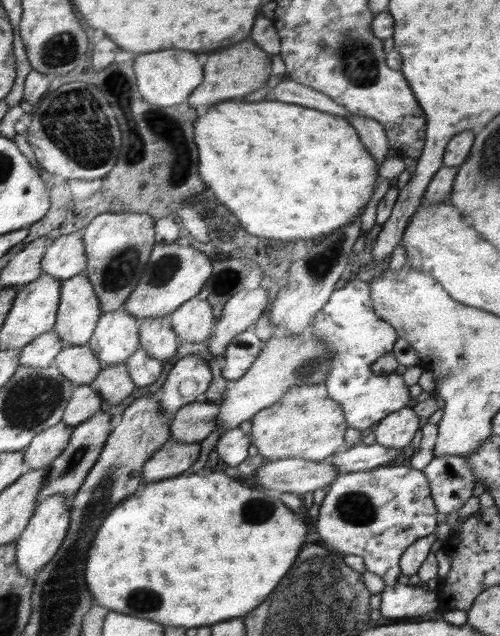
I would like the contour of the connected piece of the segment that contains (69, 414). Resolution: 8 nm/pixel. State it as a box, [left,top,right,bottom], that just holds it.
[61,384,102,428]

